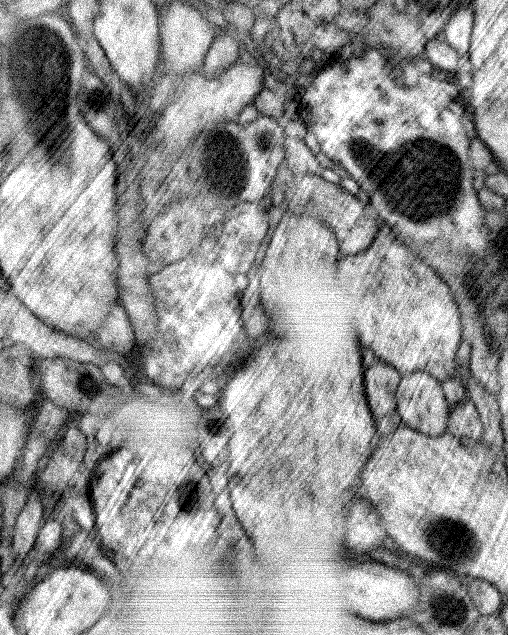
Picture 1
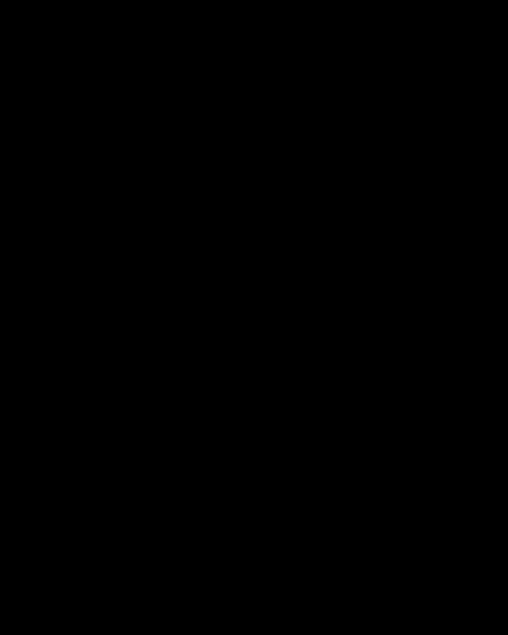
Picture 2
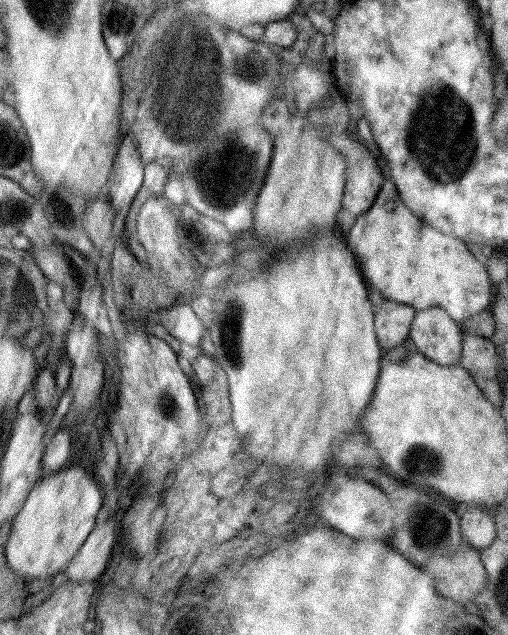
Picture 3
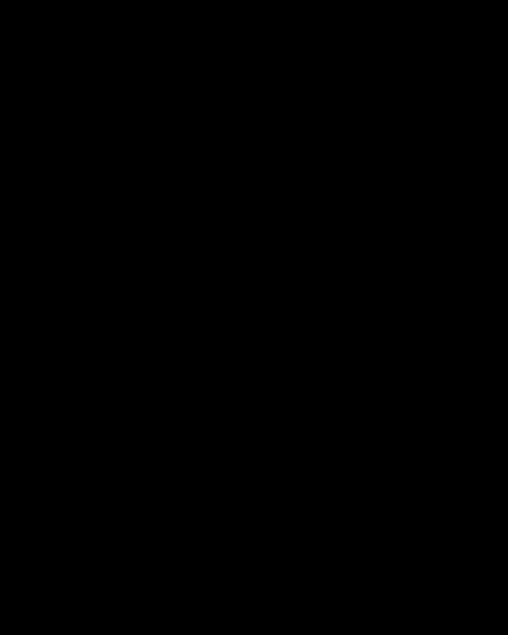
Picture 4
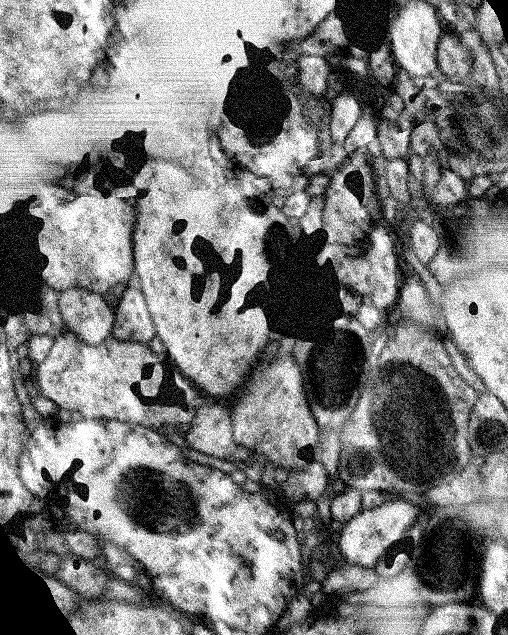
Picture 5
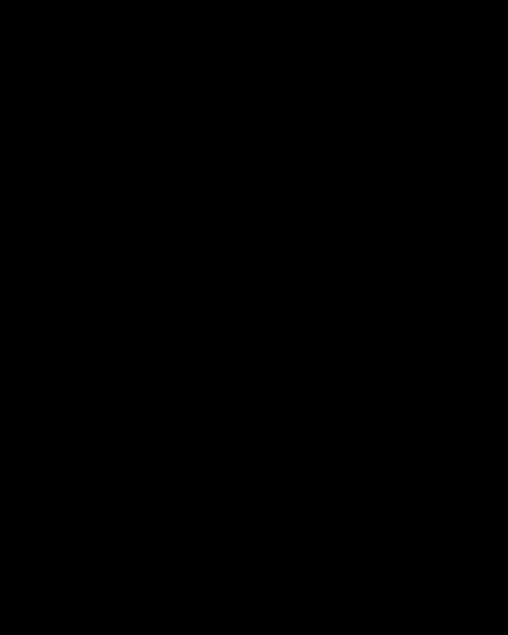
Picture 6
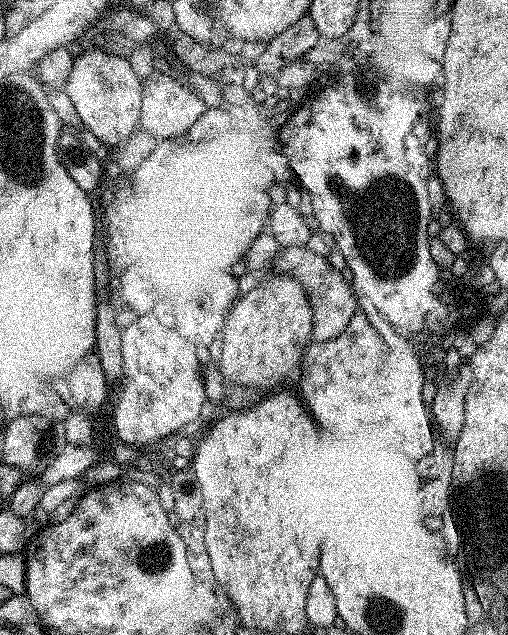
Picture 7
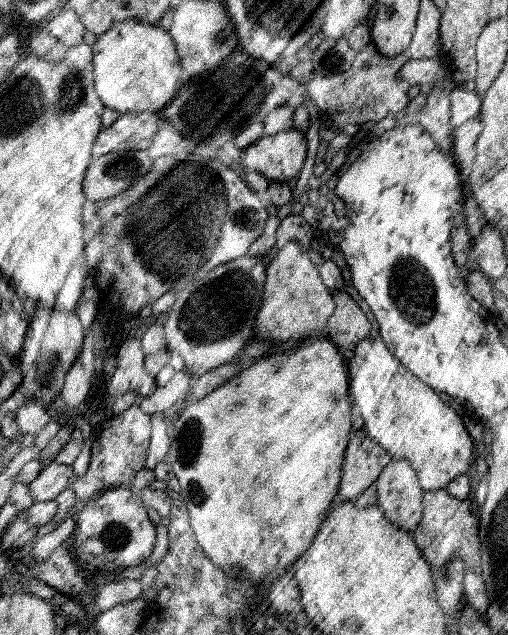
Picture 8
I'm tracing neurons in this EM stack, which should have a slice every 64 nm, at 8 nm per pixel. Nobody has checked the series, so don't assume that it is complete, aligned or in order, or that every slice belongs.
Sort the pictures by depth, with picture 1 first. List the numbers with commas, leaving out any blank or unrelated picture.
1, 7, 3, 5, 8

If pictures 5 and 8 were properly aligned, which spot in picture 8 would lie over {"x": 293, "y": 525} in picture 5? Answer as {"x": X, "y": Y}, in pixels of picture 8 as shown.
{"x": 322, "y": 207}

